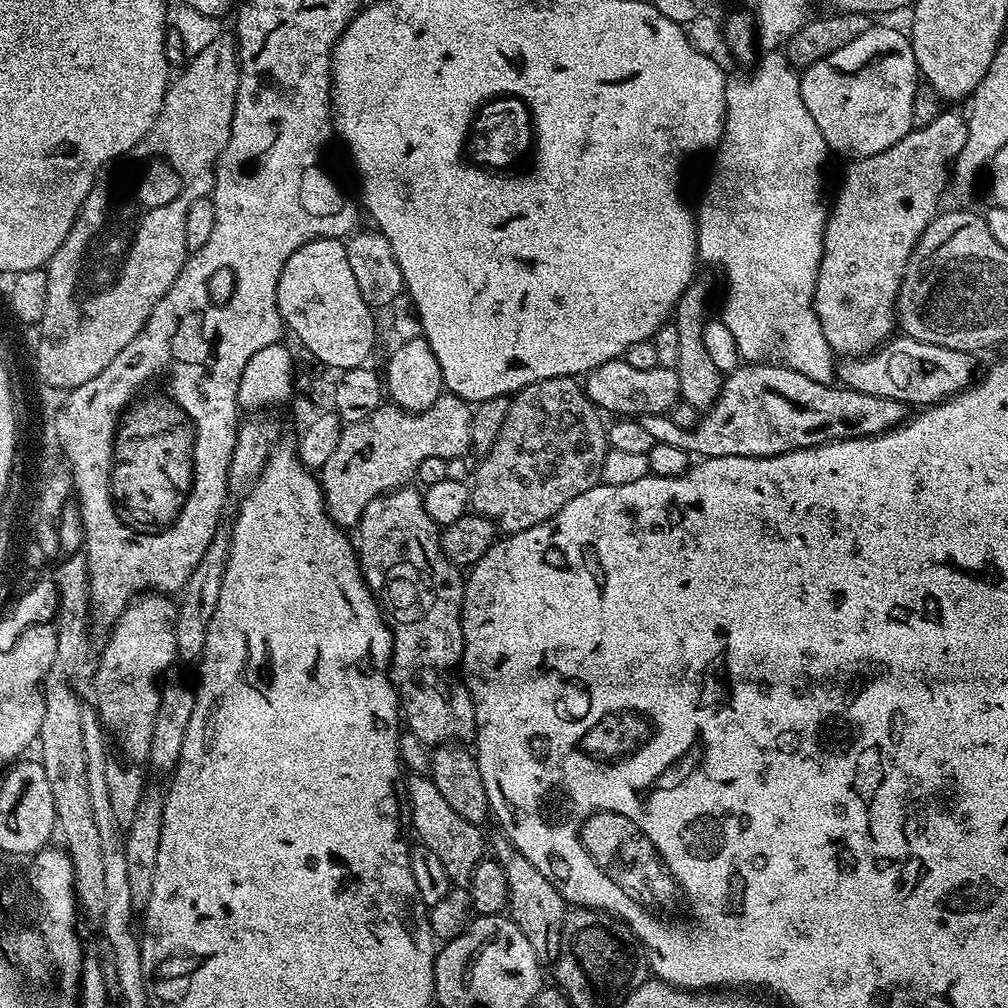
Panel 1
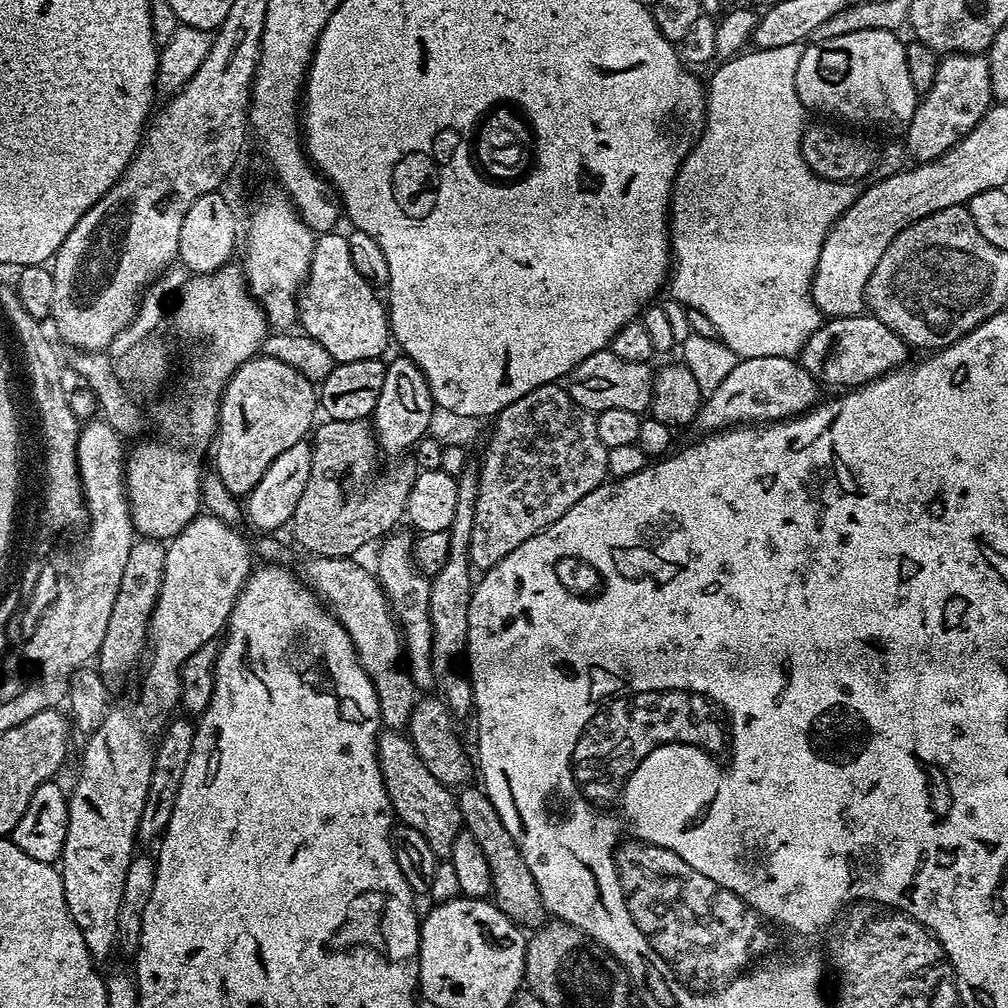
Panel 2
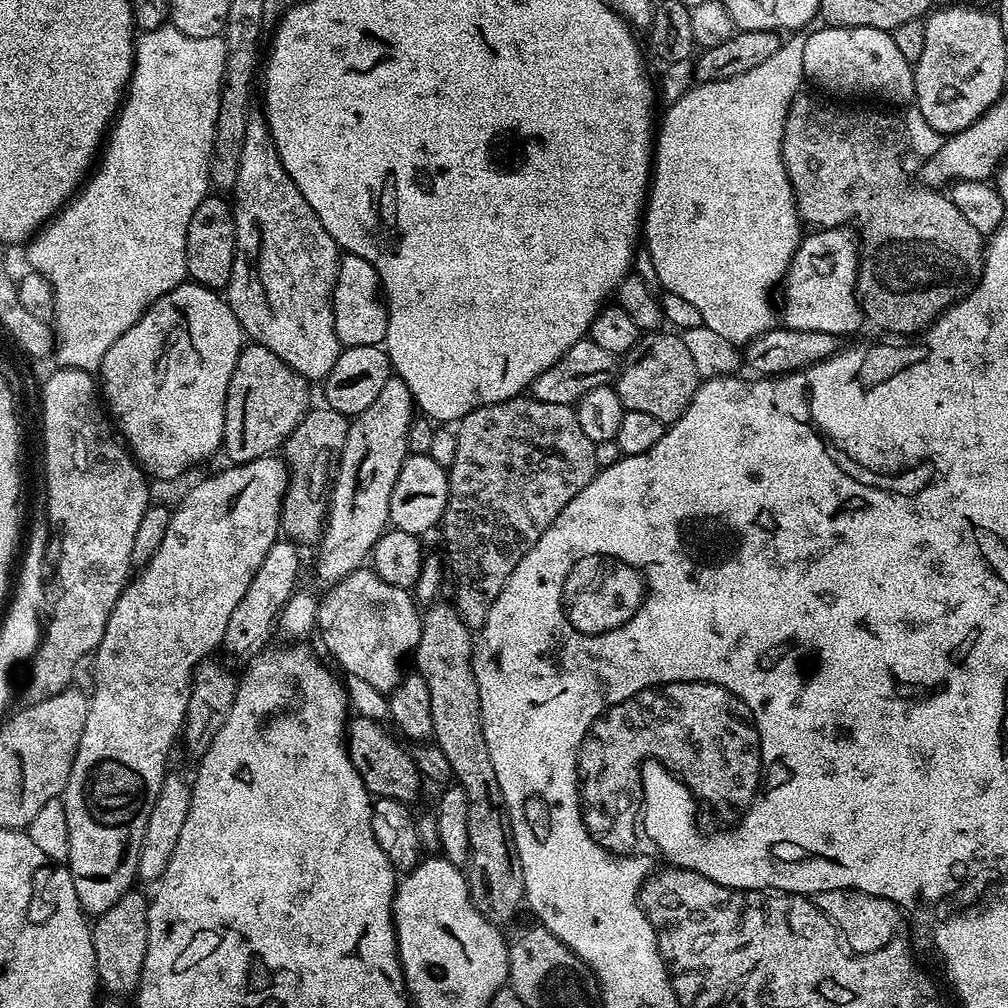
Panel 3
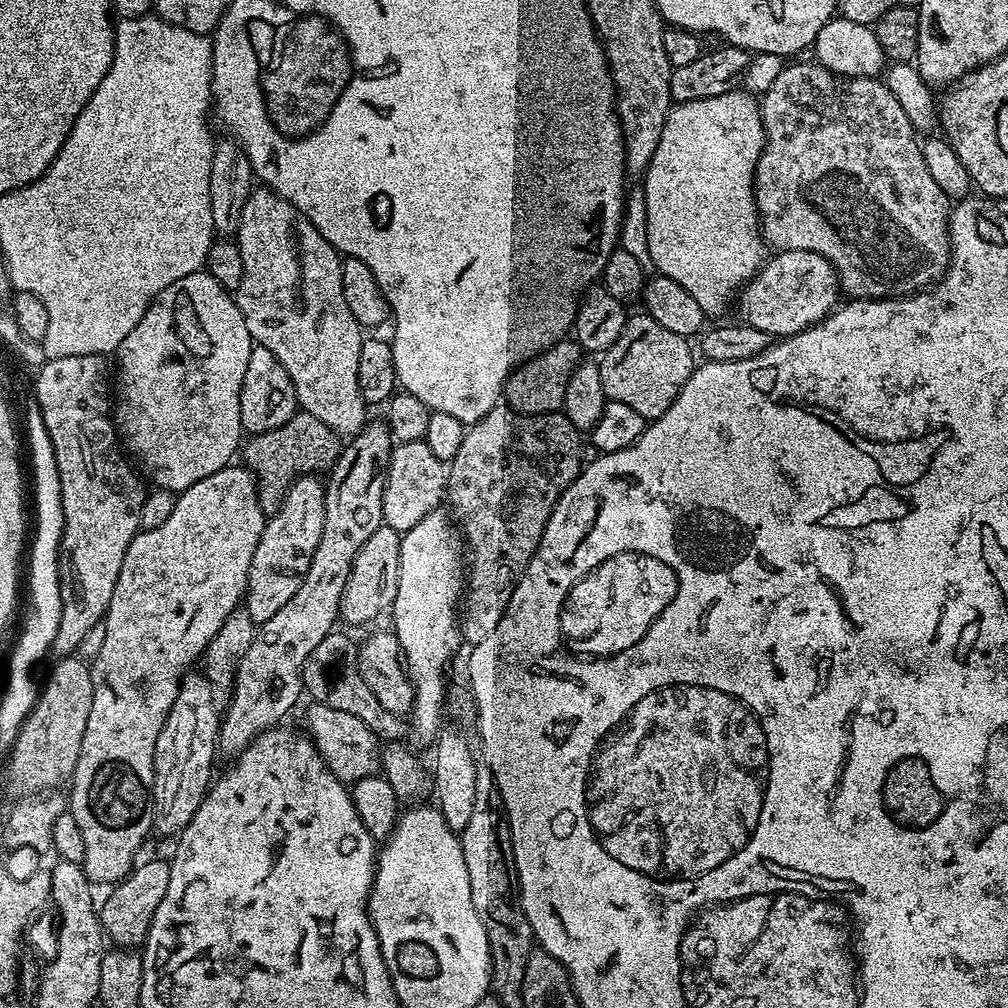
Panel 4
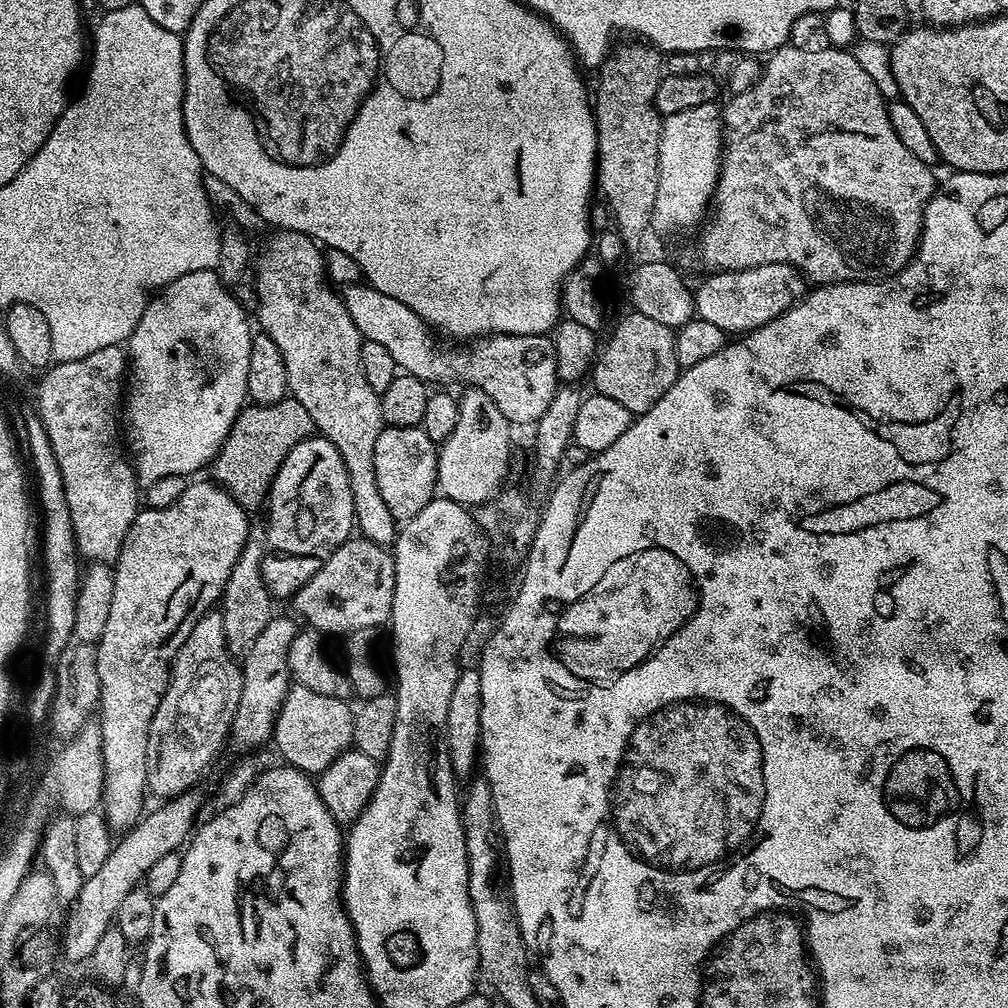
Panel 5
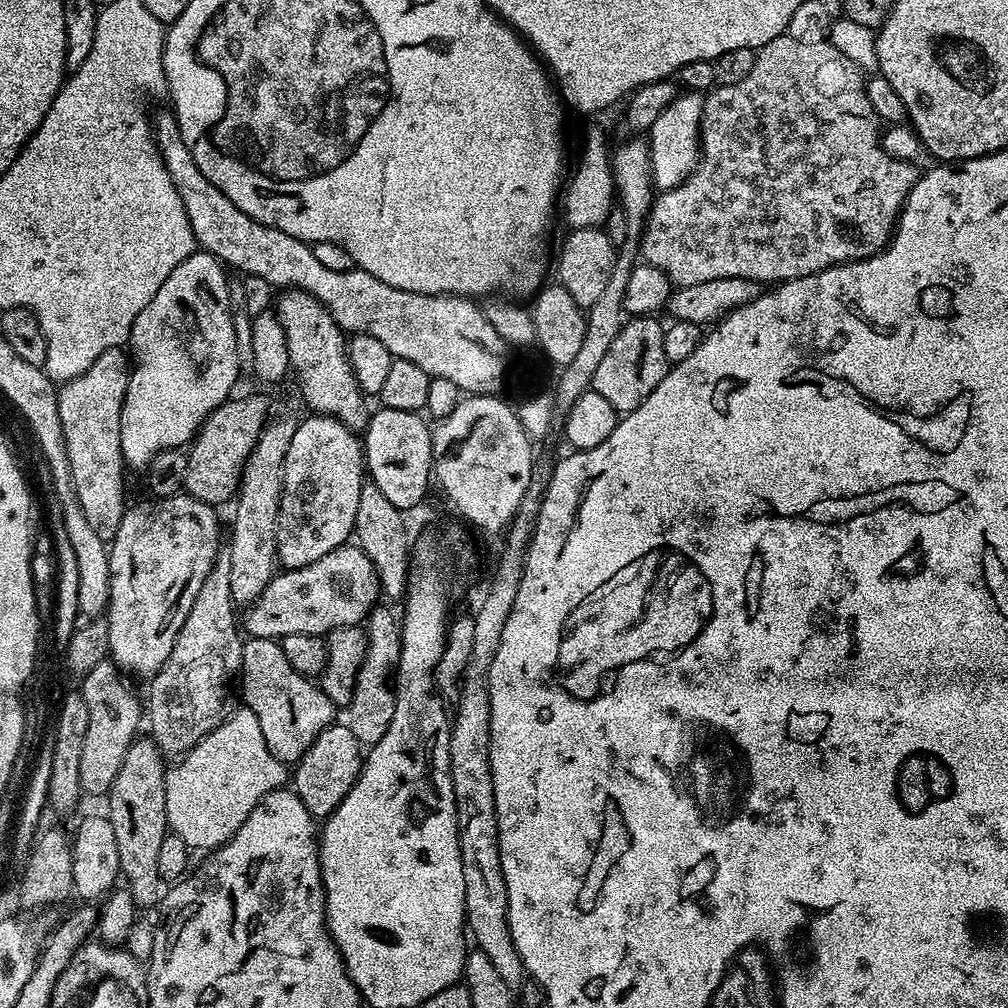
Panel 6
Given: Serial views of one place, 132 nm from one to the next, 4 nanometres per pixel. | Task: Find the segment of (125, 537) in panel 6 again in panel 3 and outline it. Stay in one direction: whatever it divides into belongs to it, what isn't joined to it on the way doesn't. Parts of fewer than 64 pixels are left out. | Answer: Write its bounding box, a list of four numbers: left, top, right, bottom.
[63,454,288,917]

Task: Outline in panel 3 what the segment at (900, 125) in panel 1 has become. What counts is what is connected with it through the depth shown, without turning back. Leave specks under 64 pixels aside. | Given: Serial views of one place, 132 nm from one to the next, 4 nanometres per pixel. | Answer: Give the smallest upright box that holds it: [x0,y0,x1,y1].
[802,26,916,105]

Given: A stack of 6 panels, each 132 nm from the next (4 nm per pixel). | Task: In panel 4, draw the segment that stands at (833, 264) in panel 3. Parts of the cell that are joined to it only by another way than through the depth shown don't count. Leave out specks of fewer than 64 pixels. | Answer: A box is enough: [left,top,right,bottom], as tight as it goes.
[738,250,842,338]

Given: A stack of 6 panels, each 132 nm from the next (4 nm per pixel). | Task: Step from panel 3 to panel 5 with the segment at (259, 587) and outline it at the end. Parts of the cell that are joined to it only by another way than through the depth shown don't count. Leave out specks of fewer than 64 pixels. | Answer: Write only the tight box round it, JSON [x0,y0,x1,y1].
[262,434,356,598]

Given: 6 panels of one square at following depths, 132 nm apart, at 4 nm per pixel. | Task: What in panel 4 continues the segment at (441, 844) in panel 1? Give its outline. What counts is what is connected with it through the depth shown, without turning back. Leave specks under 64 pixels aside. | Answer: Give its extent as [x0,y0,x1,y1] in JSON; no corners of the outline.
[307,703,381,786]

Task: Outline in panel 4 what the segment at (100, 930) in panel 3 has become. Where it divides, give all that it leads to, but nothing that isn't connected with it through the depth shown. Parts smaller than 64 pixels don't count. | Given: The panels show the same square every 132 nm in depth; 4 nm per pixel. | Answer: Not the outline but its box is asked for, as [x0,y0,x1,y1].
[98,860,170,950]

